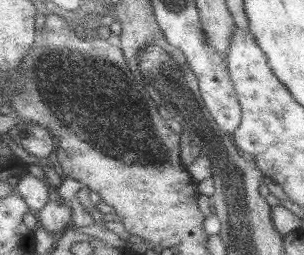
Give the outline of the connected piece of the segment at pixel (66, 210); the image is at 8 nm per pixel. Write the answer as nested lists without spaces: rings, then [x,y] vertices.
[[[52,187],[50,201],[43,210],[37,213],[37,216],[41,221],[41,229],[47,230],[51,234],[62,235],[73,227],[73,208],[60,195],[57,187]]]

